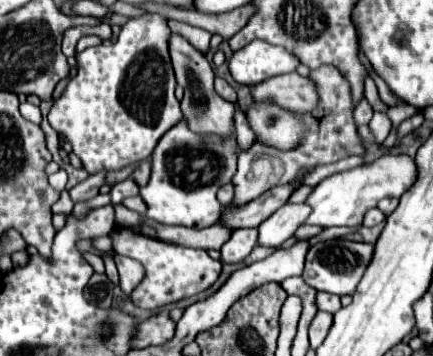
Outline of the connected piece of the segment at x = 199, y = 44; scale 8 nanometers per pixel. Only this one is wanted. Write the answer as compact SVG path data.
M169 19L169 27L183 35L197 51L201 51L203 55L209 53L209 41L211 41L211 33L205 31L205 29L197 29L197 27L191 27L187 23L181 23L181 21L175 21L175 19Z

